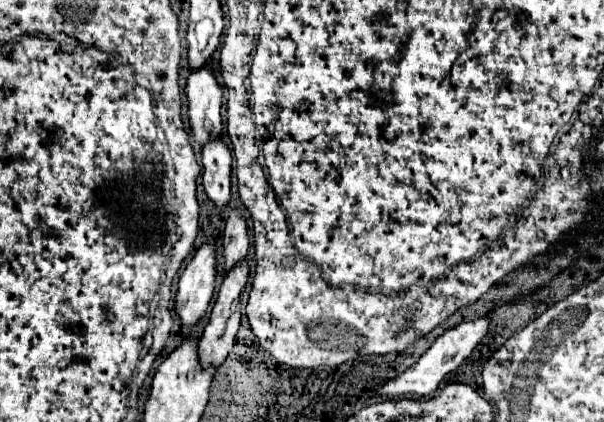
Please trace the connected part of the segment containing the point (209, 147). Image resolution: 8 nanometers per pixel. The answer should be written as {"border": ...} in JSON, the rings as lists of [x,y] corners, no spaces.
{"border":[[[219,134],[219,138],[213,138],[203,146],[201,164],[203,164],[203,188],[207,196],[217,204],[225,206],[229,202],[229,186],[231,186],[231,150]]]}

